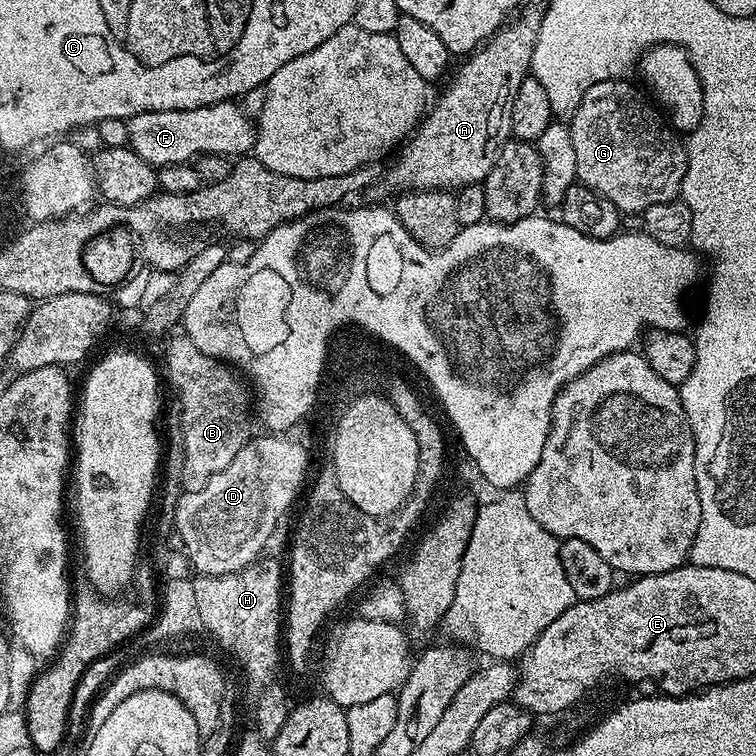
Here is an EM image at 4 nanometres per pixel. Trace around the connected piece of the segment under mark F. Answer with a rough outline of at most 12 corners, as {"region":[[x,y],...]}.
{"region":[[233,101],[144,111],[127,145],[156,168],[245,155],[256,129]]}

